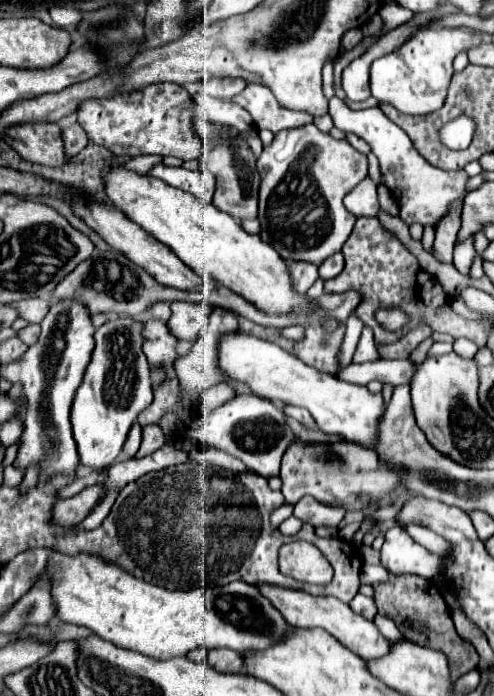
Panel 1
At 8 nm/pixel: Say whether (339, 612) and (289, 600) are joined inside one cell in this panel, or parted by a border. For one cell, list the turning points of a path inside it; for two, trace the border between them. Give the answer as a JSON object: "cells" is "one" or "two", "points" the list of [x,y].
{"cells":"one","points":[[334,616]]}

